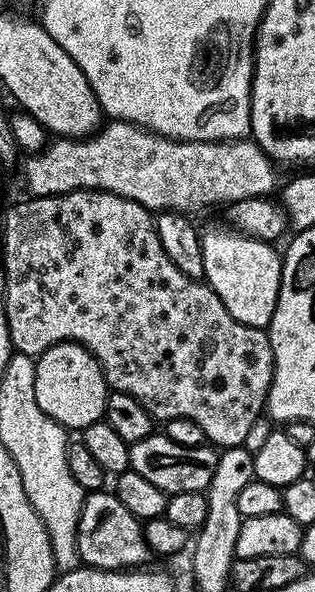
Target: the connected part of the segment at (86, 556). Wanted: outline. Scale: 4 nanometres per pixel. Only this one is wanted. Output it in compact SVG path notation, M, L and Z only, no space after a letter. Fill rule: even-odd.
M107 489L85 493L76 543L80 562L94 570L131 570L143 567L147 563L144 561L150 558L141 519L135 518L123 506L122 500L118 500L115 493Z

